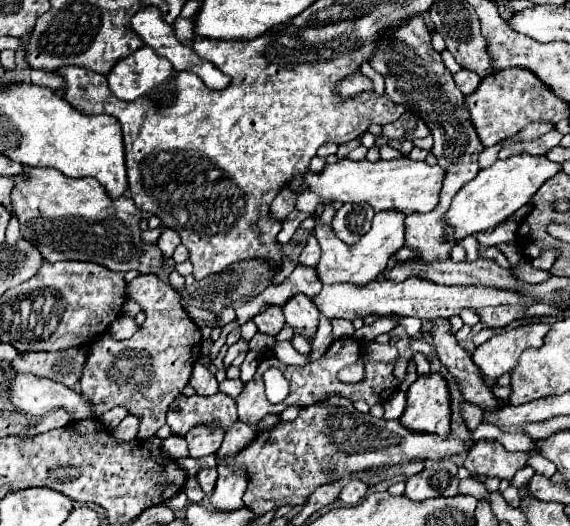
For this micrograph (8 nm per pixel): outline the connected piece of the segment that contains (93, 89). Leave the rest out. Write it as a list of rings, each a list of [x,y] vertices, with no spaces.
[[[63,66],[51,74],[65,80],[65,88],[59,92],[81,114],[103,114],[107,110],[113,94],[107,86],[105,76],[81,66]]]

